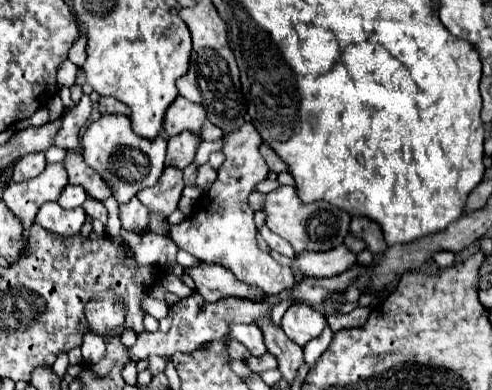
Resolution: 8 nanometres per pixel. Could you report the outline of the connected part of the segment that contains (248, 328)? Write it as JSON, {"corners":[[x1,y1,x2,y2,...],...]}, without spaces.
{"corners":[[231,325,231,337,241,341,255,357,261,357,263,353,267,353,263,345,263,333,259,331,257,325]]}

